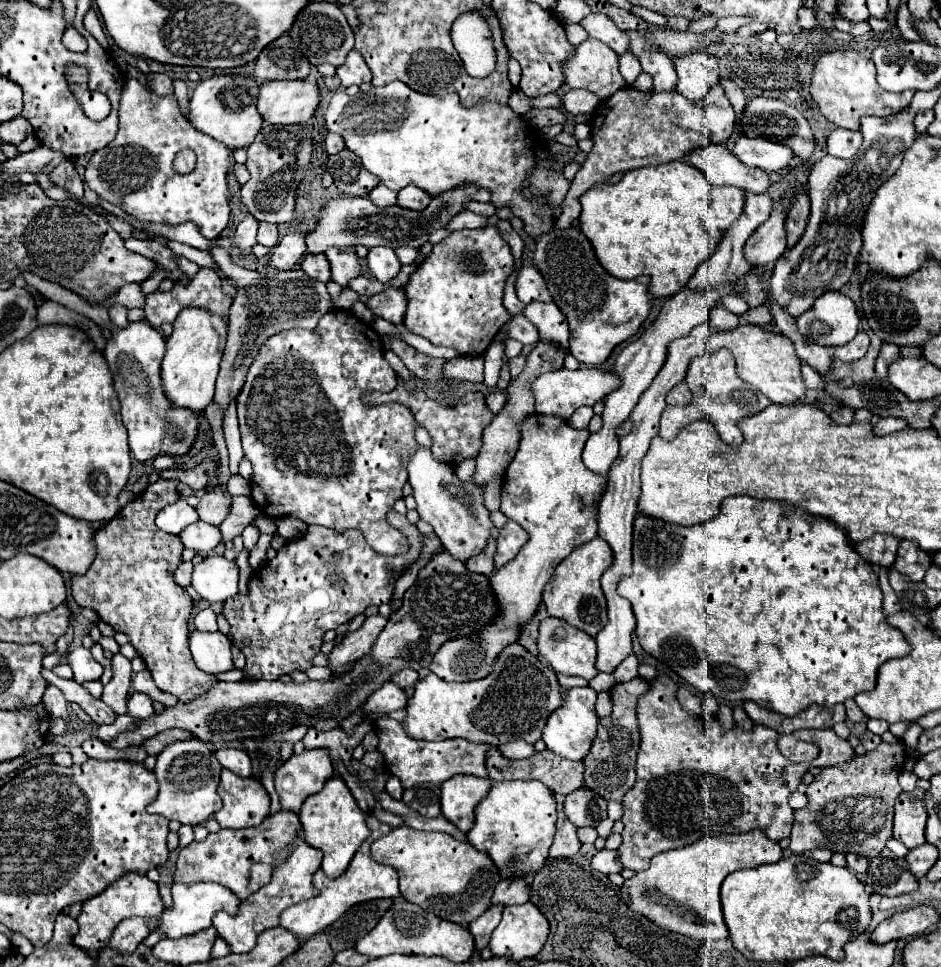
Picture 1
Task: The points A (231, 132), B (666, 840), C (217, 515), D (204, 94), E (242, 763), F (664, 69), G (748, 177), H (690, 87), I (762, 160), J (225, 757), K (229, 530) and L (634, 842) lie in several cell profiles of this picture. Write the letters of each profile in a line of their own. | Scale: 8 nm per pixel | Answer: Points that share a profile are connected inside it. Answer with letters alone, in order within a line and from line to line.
A D
B L
C
E J
F
G
H
I
K

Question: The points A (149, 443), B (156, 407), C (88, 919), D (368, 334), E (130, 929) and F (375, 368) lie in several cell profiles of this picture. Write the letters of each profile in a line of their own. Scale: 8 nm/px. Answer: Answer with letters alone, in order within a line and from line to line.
A B
C
D F
E

